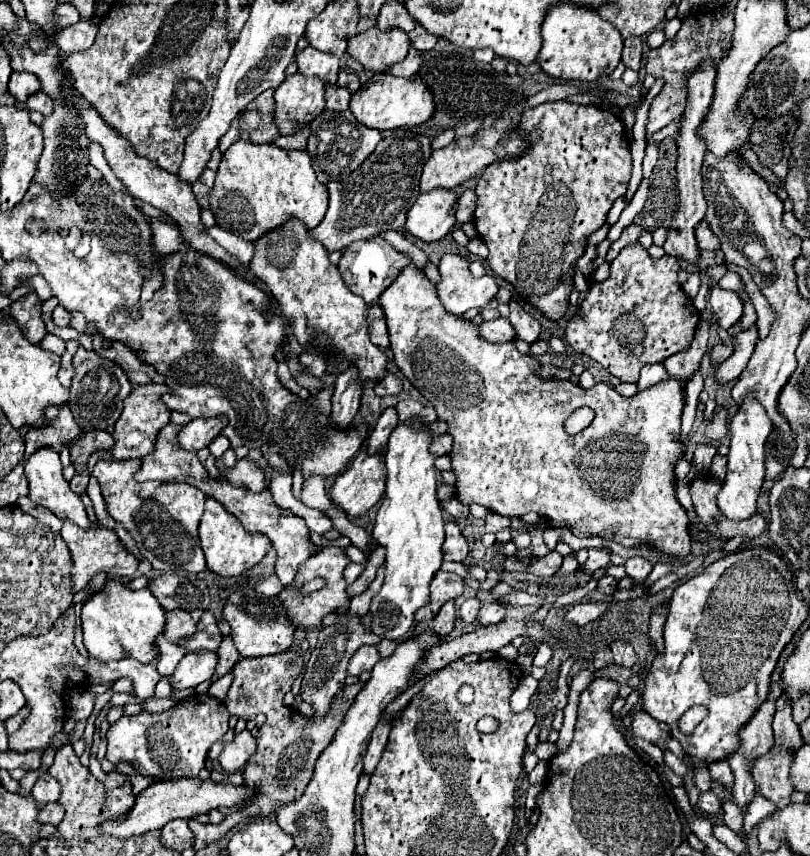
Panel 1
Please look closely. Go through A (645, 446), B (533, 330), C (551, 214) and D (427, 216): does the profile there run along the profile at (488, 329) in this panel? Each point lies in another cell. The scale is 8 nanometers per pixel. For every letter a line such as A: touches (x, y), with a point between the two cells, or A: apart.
A: touches (491, 341)
B: touches (512, 326)
C: apart
D: apart

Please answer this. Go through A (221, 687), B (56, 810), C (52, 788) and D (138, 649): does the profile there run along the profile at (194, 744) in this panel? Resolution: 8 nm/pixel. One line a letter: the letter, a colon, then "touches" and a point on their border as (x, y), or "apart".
A: touches (214, 697)
B: apart
C: apart
D: apart

